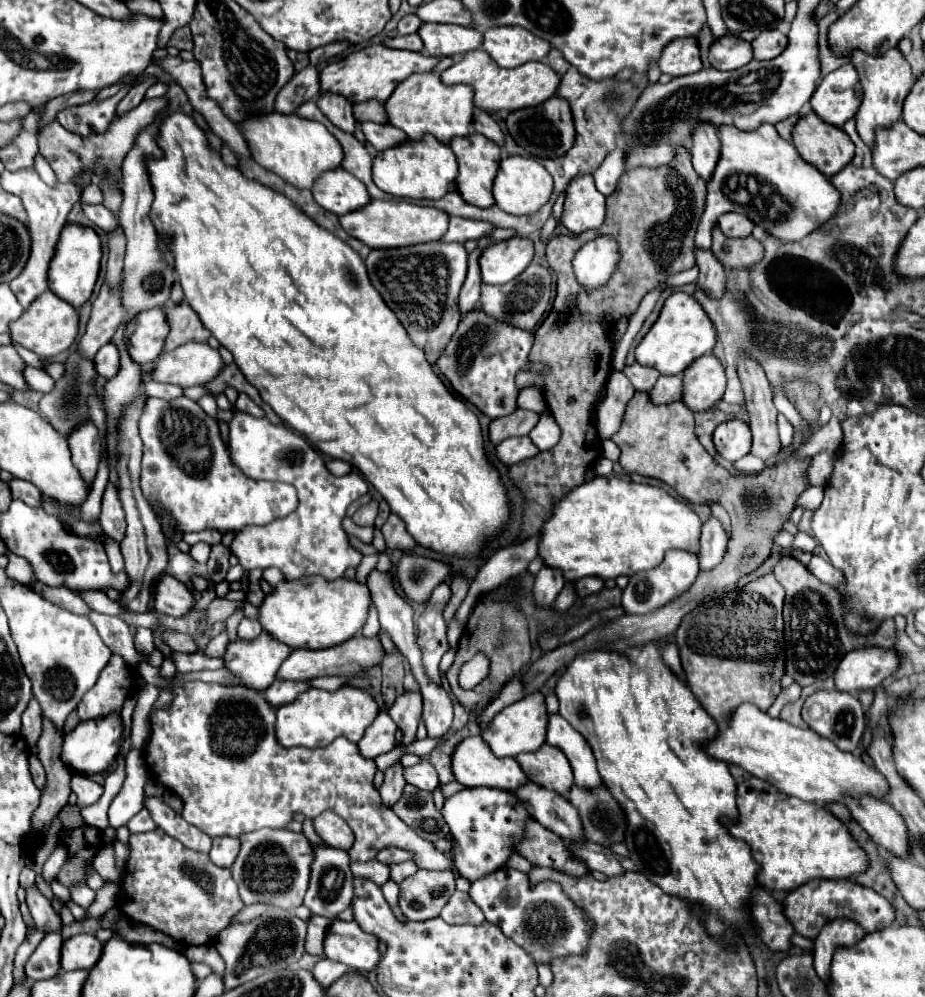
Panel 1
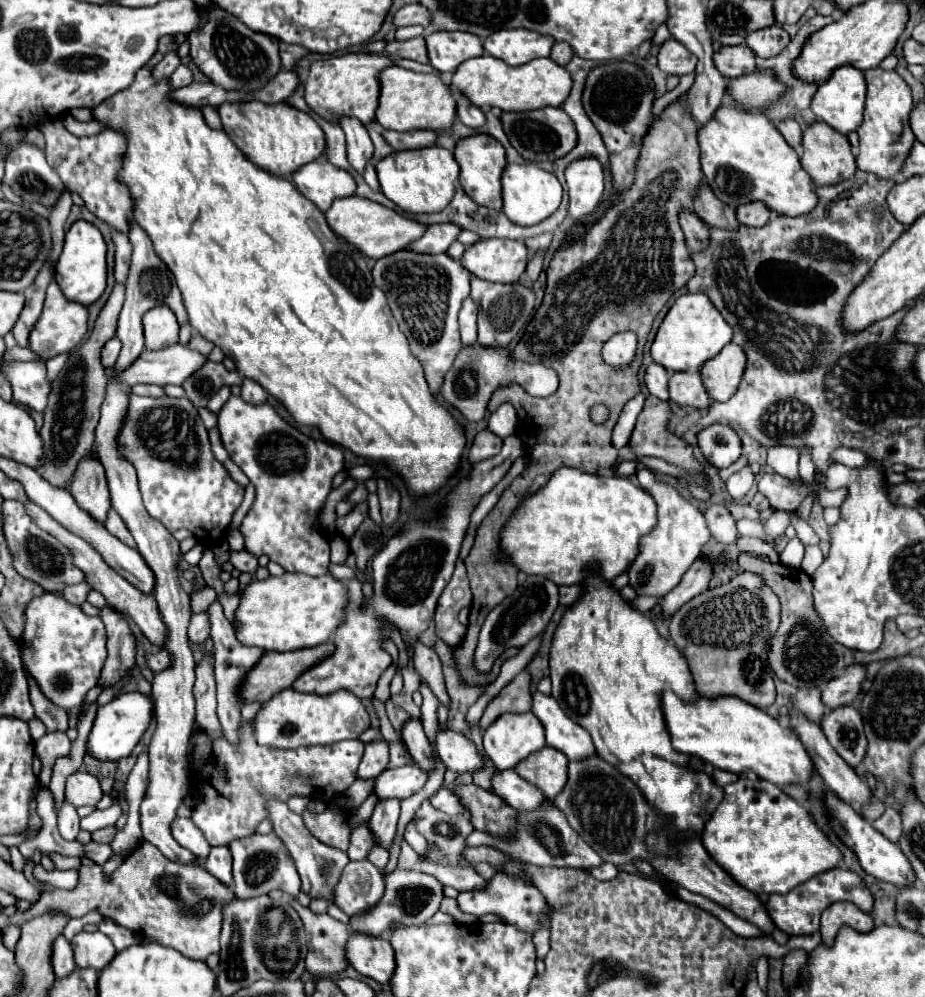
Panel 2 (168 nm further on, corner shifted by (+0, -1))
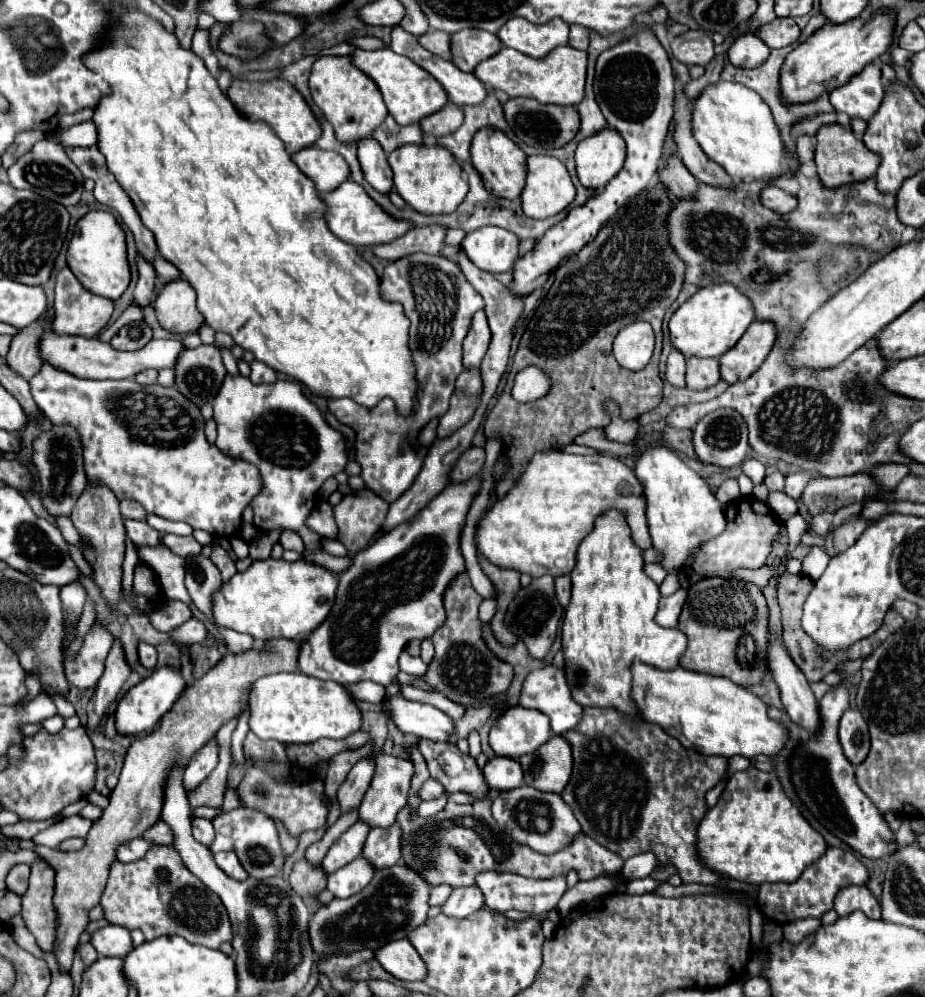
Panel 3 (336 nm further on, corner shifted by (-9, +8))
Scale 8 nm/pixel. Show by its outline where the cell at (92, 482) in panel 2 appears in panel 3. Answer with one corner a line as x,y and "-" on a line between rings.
91,483
79,495
71,513
71,521
79,529
79,533
95,545
95,551
87,551
85,559
91,563
95,571
93,581
101,587
105,599
115,605
121,599
121,563
125,555
125,535
127,535
123,527
123,517
119,511
119,499
107,485

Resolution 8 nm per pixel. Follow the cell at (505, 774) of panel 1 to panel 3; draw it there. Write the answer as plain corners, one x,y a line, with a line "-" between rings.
401,695
385,699
383,703
385,709
391,713
391,719
395,721
397,729
401,729
403,733
441,743
449,743
451,737
457,735
455,721
433,705
409,701

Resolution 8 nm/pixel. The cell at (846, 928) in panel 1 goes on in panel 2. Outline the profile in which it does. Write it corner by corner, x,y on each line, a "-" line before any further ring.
834,902
822,914
822,922
820,922
822,942
830,946
834,942
836,932
844,924
852,926
858,932
870,932
874,928
872,916
866,914
866,912
862,912
862,910
858,910
856,904
852,904
852,902

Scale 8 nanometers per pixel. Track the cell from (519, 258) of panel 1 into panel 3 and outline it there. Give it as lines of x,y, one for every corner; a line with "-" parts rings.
485,227
467,233
461,243
467,257
493,275
513,271
519,259
519,237
501,227

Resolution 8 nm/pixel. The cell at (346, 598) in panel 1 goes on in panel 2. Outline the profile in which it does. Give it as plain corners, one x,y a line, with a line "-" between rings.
284,572
282,576
268,576
266,580
252,580
240,592
240,604
236,610
236,638
244,646
258,646
266,652
276,650
298,650
310,648
324,642
330,642
338,624
344,620
344,606
346,606
346,586
332,578
330,574
324,576
308,576
308,574
292,574

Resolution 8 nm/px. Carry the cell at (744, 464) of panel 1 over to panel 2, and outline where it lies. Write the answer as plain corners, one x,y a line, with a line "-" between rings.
746,466
746,468
742,468
736,474
732,474
726,480
726,490
728,490
728,494
734,500
740,500
740,498
744,498
748,494
748,490
752,488
752,484
754,484
754,474
752,474
750,466

